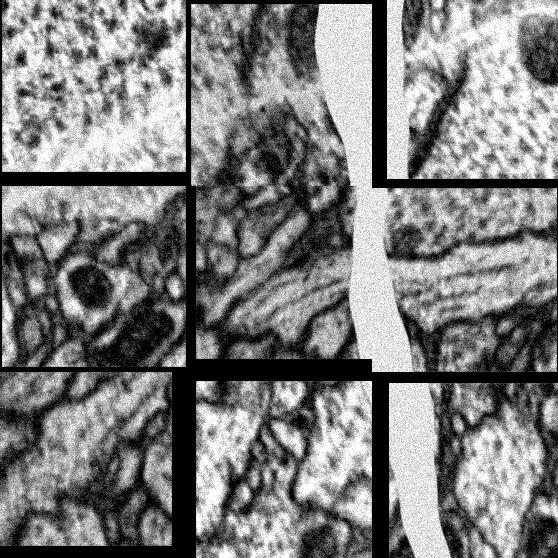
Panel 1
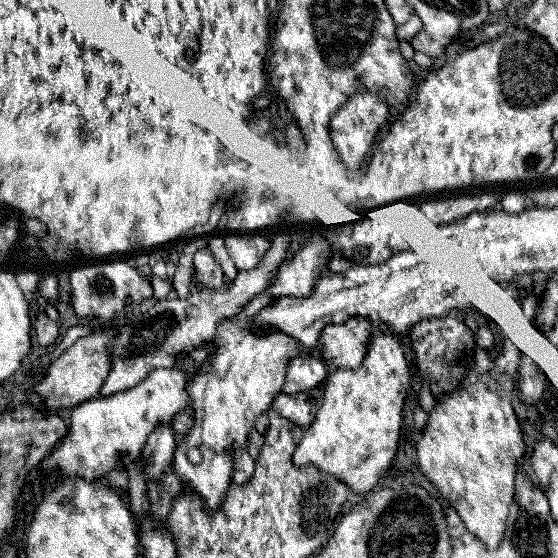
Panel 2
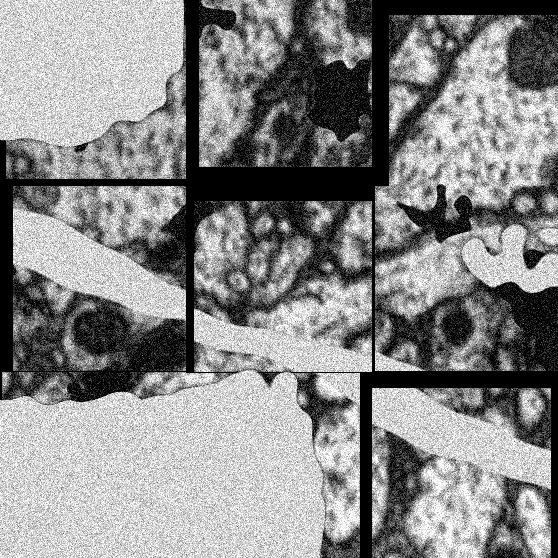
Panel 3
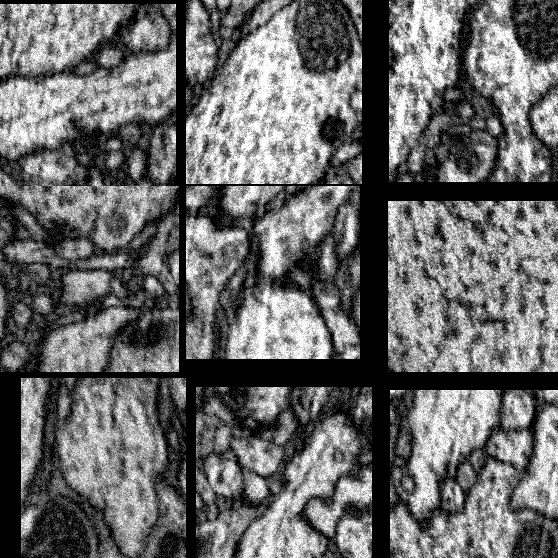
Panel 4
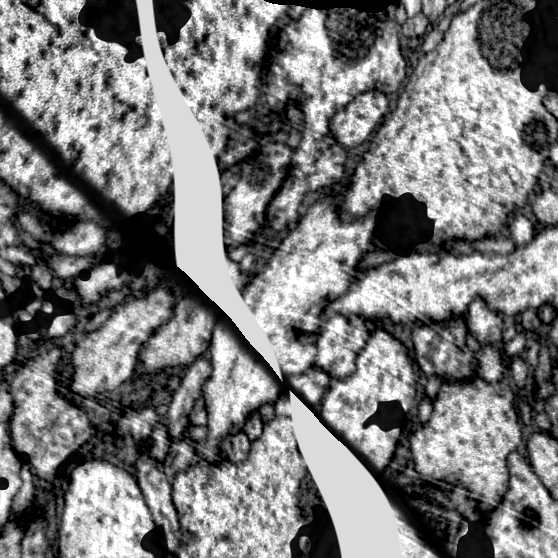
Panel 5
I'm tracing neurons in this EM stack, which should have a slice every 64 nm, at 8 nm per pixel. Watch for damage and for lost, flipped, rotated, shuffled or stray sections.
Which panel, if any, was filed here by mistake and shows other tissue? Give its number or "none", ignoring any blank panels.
none

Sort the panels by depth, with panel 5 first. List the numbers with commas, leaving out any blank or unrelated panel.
5, 4, 2, 1, 3

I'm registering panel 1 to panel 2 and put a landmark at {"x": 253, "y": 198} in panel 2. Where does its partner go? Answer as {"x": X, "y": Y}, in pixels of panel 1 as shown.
{"x": 247, "y": 173}

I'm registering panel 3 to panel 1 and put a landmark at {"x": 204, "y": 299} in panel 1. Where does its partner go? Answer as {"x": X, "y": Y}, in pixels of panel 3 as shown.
{"x": 223, "y": 313}

